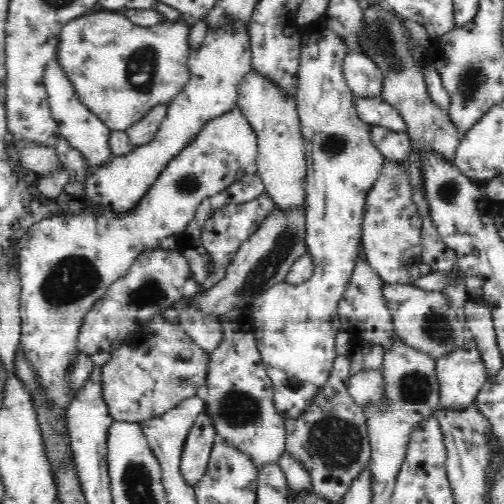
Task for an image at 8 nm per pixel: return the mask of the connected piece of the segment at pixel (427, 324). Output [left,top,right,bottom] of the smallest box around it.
[383,283,468,361]

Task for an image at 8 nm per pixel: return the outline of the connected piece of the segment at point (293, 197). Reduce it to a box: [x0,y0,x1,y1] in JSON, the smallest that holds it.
[237,68,306,209]

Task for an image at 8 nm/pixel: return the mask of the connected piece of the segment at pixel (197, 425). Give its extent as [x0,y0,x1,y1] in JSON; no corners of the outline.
[181,411,216,485]

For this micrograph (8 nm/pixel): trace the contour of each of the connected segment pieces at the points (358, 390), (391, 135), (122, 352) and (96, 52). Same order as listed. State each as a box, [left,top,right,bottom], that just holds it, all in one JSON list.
[[348,369,383,407],[371,126,413,160],[102,313,210,423],[57,11,198,131]]

